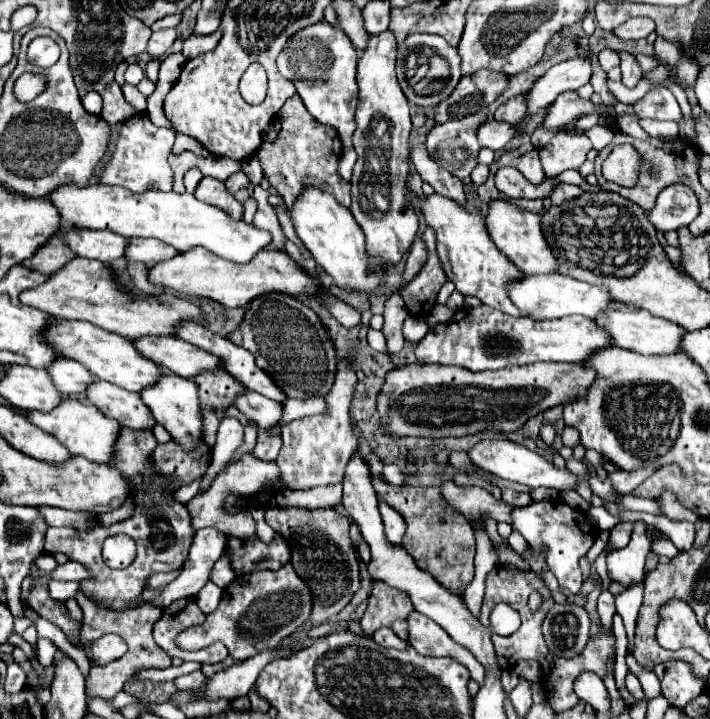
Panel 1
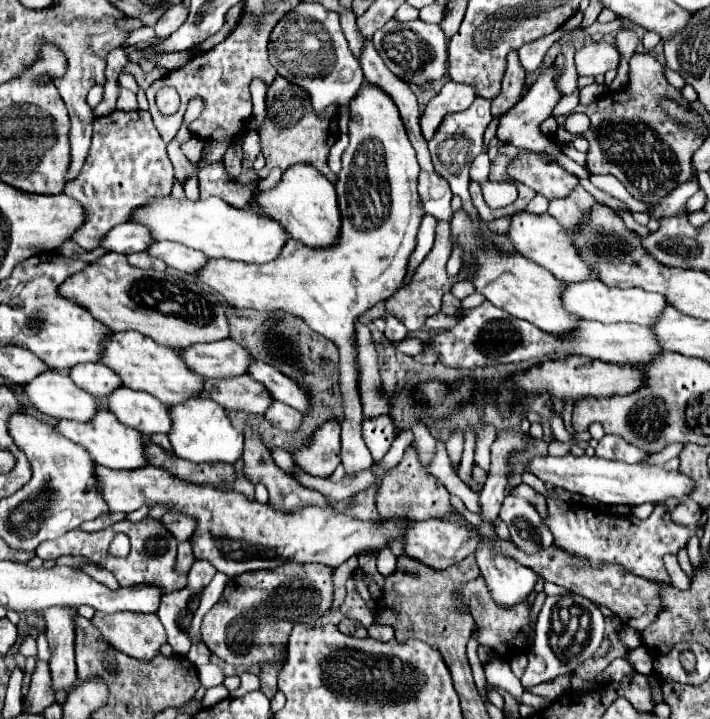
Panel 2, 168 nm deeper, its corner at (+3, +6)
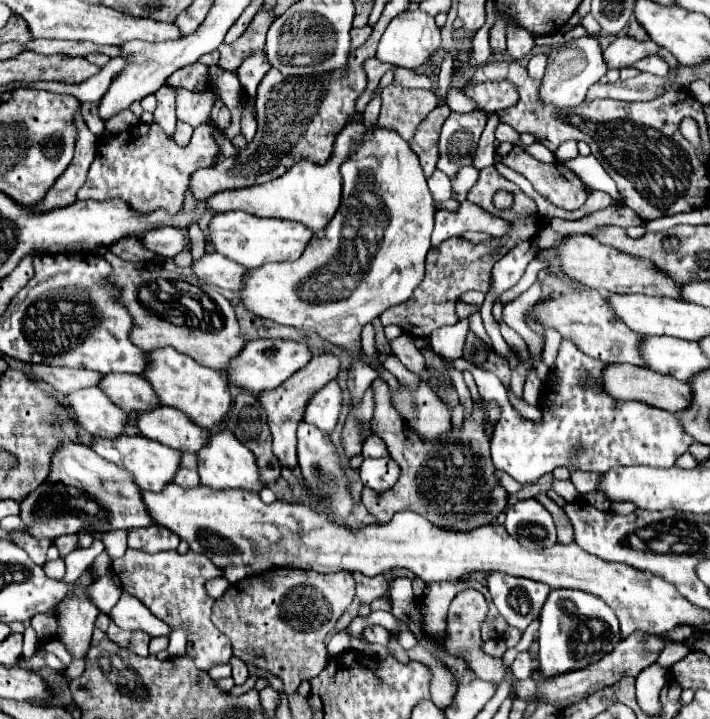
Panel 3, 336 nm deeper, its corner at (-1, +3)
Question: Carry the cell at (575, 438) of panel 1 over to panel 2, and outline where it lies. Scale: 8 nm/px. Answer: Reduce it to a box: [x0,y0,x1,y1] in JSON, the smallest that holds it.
[548,441,573,456]

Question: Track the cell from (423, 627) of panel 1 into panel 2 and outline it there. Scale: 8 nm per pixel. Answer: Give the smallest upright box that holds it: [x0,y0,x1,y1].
[483,661,523,699]

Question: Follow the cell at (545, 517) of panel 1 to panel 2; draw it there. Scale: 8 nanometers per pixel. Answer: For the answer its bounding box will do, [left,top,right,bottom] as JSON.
[547,498,693,585]

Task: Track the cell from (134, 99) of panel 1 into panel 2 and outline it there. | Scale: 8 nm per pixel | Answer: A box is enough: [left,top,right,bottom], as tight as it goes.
[117,87,137,111]

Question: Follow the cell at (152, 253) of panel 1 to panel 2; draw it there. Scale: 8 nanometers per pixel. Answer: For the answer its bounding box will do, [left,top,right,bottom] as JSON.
[147,241,209,275]

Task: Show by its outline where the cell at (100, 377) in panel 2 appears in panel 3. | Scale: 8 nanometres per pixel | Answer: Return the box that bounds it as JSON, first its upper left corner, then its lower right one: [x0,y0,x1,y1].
[97,374,159,412]

